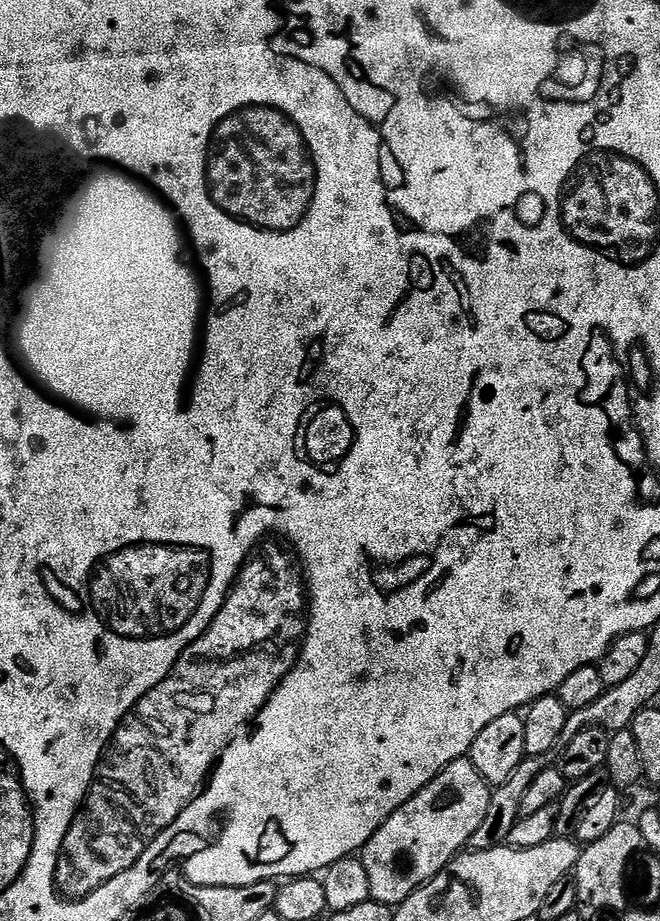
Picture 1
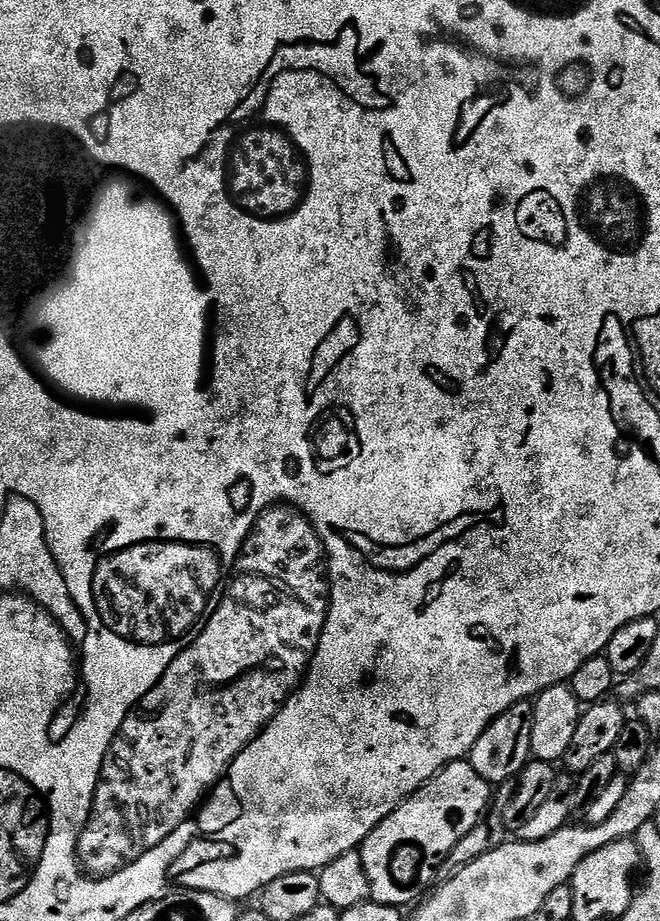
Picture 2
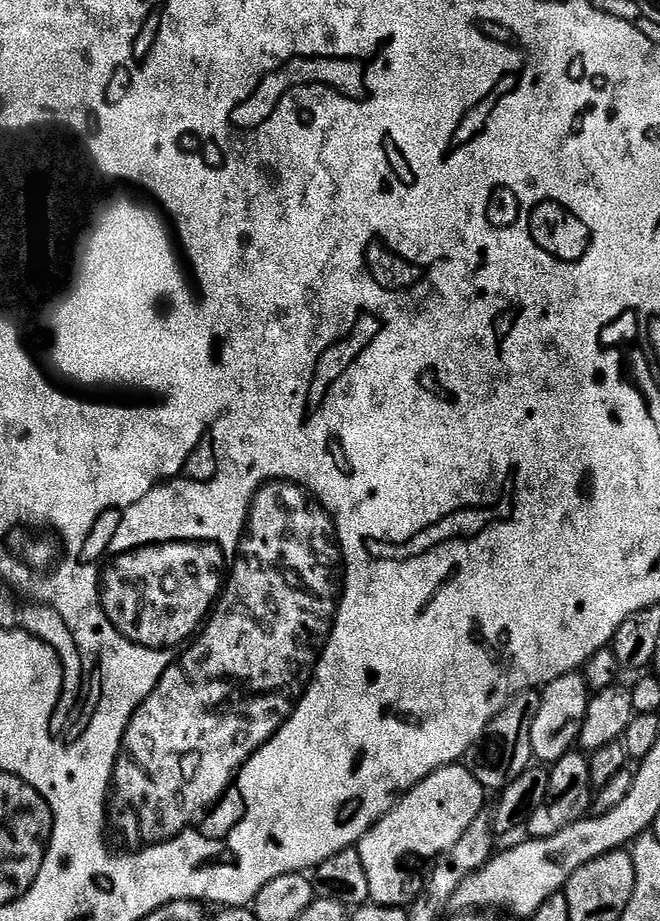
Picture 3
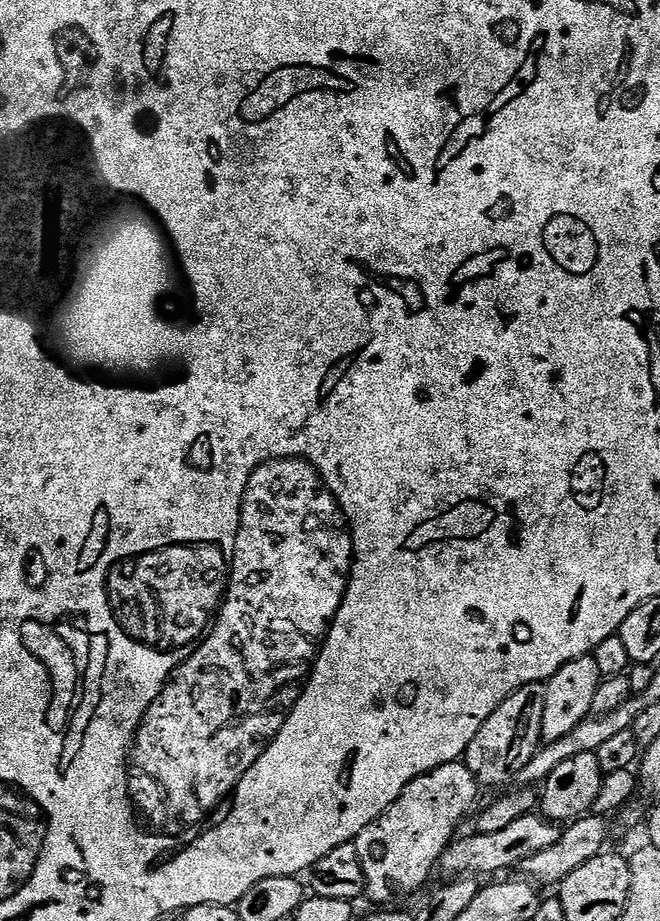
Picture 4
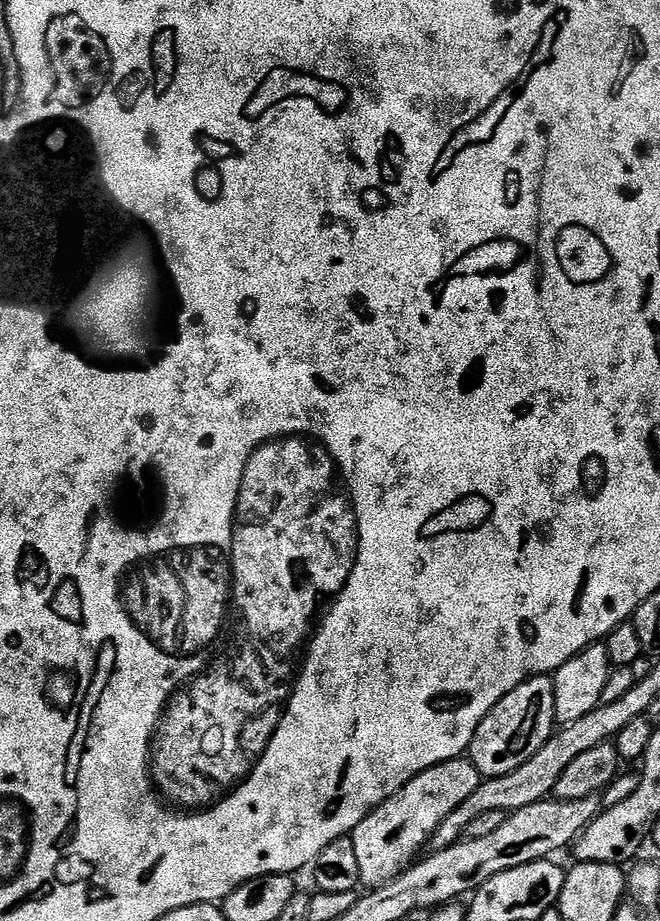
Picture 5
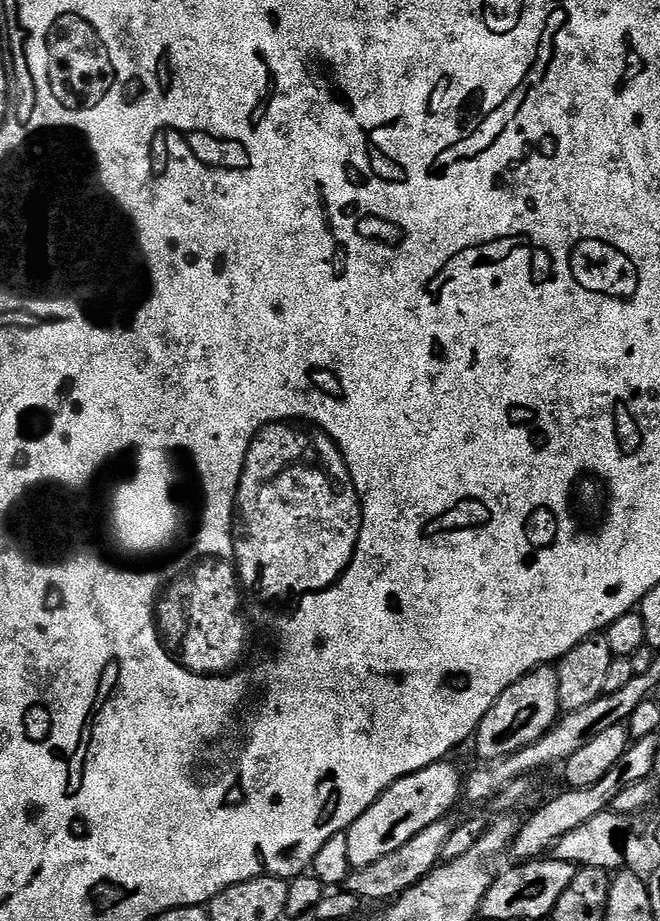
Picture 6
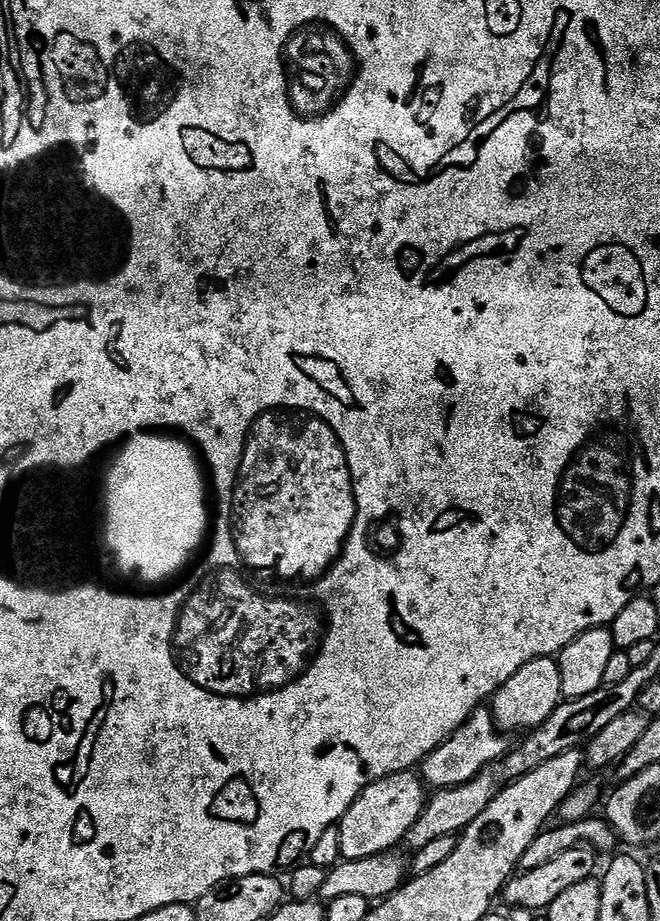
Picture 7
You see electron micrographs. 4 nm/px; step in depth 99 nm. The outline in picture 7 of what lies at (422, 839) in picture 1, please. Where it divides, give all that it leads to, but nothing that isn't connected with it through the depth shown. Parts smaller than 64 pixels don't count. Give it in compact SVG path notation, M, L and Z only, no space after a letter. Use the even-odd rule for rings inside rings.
M412 770L390 774L370 786L366 786L366 790L362 790L362 794L358 794L358 798L352 803L350 810L346 810L346 814L341 818L338 825L342 834L343 859L370 858L377 856L380 852L393 851L399 845L396 843L399 840L401 843L407 837L410 826L414 826L414 822L418 822L426 803L426 792L424 796L424 791L426 791L426 785L423 779Z

